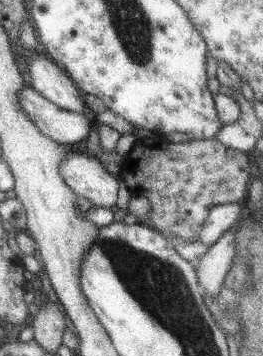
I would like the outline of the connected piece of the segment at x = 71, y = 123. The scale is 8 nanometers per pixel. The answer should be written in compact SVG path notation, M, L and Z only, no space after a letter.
M31 86L21 88L18 101L23 112L51 140L61 145L81 147L88 138L93 121L90 115L59 108Z

